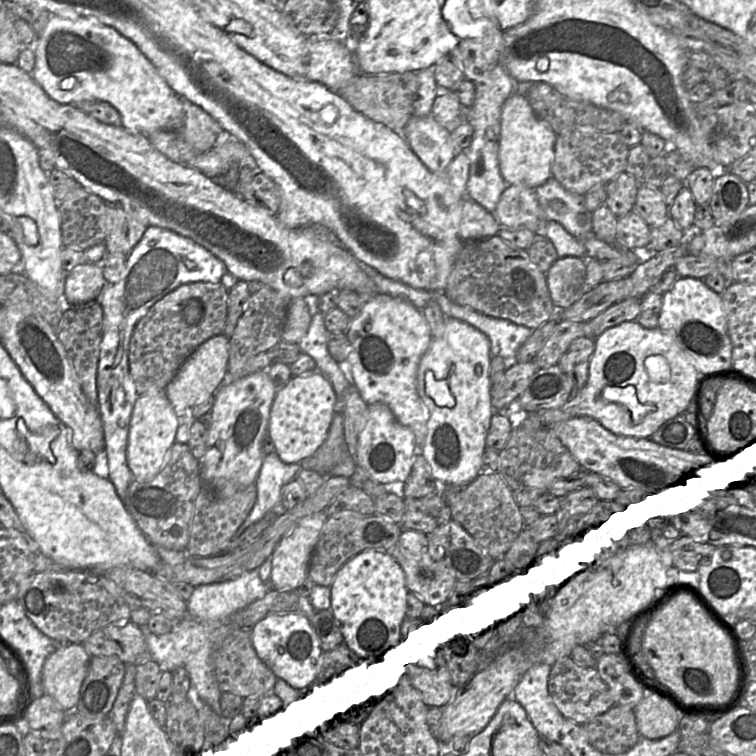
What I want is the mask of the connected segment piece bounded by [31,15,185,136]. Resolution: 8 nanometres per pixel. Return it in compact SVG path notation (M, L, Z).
M51 15L43 32L36 37L36 45L36 61L31 76L54 101L60 104L76 104L83 100L108 102L120 113L126 130L146 136L181 126L185 113L184 99L173 91L139 48L115 28L102 24L95 17Z

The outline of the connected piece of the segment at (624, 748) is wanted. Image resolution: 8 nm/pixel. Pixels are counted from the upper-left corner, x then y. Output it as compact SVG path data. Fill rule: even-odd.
M614 705L608 711L581 725L585 726L589 743L596 750L605 754L625 753L637 744L640 737L634 709L625 705Z

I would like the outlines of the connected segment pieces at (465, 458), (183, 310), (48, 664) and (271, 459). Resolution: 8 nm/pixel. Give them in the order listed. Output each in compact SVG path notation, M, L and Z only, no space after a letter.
M446 318L443 334L433 338L417 373L417 390L427 409L427 435L419 449L431 467L433 477L449 487L463 488L481 473L486 441L494 415L491 396L491 342L486 334L467 322Z
M221 283L180 285L158 300L135 326L129 346L129 372L138 396L164 392L194 350L224 332L229 290Z
M74 644L50 654L42 669L44 693L51 696L66 713L76 711L84 681L90 672L94 658L83 644Z
M276 451L265 455L256 481L257 500L243 524L235 533L238 538L248 527L262 519L274 507L281 505L281 490L297 477L300 463L284 463Z

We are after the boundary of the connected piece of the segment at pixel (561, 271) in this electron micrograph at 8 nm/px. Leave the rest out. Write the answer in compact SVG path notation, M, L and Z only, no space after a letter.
M559 258L546 273L548 289L557 311L564 310L584 295L587 259Z

